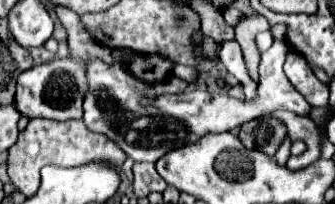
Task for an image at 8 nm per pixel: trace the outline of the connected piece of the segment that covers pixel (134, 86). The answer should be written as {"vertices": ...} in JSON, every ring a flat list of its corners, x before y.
{"vertices":[[275,40,267,52,261,52,259,64,259,88,253,100,237,100,225,96,225,92,207,92,199,88,189,88,187,92,175,96,159,96,157,100,141,98,141,92,151,84,135,82,123,70,123,66,113,64,107,66,101,60,87,62,87,78,89,78,89,94,83,102,83,122,91,132,99,132,109,136,129,158,135,162,157,162,163,154,181,148,185,144,193,144,207,134,231,132,233,128,271,114,275,110,291,110,295,114,307,116,311,106,307,100,293,88,293,84,283,74,287,46,283,40]]}

